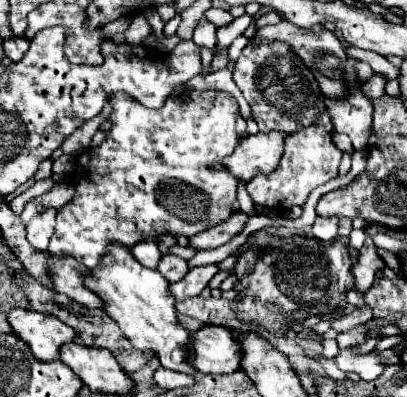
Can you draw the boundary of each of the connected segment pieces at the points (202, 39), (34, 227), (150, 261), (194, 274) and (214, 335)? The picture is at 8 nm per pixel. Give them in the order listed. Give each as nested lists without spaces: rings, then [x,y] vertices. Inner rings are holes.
[[[201,18],[197,28],[195,28],[195,34],[193,34],[193,40],[201,46],[201,48],[209,48],[211,54],[217,54],[217,36],[215,36],[217,28],[207,20],[207,18]]]
[[[47,208],[43,214],[39,214],[37,218],[33,218],[31,222],[27,222],[27,238],[41,252],[47,250],[49,240],[53,236],[55,212],[57,212],[55,208]]]
[[[149,238],[149,242],[139,242],[139,246],[133,246],[133,256],[147,268],[157,268],[157,262],[161,258],[161,252],[157,248],[157,242]]]
[[[207,264],[207,266],[195,266],[189,270],[189,274],[175,282],[171,286],[171,292],[175,296],[175,300],[185,300],[191,296],[199,296],[201,290],[209,284],[209,280],[219,272],[217,264]]]
[[[203,326],[191,338],[189,362],[203,374],[231,374],[241,368],[241,348],[225,326]]]

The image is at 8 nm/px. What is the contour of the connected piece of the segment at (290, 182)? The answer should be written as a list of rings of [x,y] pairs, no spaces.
[[[329,112],[321,114],[321,118],[317,118],[317,122],[313,122],[313,126],[307,126],[305,130],[299,130],[295,134],[287,134],[285,150],[283,150],[283,156],[281,156],[277,168],[271,174],[255,176],[247,184],[247,192],[253,198],[253,202],[259,206],[265,206],[277,214],[289,212],[295,204],[303,206],[313,188],[317,188],[337,176],[337,168],[339,168],[343,152],[339,148],[335,148],[335,144],[331,142],[331,134],[333,134],[333,124],[331,124]]]

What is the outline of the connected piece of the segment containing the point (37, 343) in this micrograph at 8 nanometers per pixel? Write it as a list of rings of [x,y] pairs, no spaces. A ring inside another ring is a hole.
[[[13,308],[7,314],[13,332],[25,340],[37,360],[49,362],[59,356],[59,348],[75,338],[75,330],[51,314]]]

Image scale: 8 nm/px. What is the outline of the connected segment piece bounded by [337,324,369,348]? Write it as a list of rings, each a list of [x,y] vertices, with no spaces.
[[[361,324],[361,326],[355,326],[353,330],[349,330],[349,332],[345,332],[345,334],[339,334],[337,338],[339,338],[339,348],[349,348],[349,346],[357,346],[357,344],[361,344],[361,342],[365,342],[365,338],[367,338],[369,334],[367,334],[367,330],[365,330],[365,326]]]

